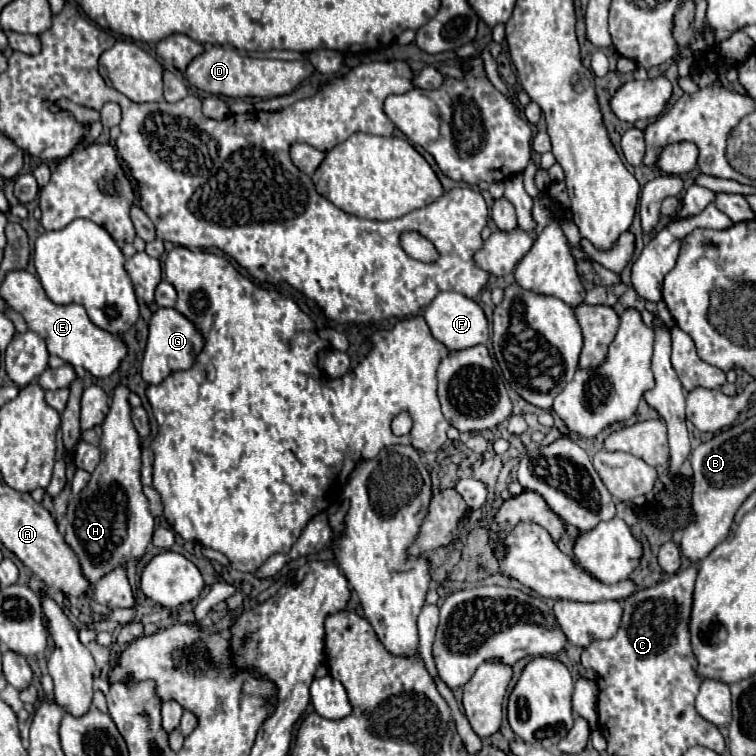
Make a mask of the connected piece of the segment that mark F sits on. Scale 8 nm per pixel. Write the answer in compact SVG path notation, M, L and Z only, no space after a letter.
M438 293L436 299L426 307L424 319L426 319L432 335L442 345L446 345L450 351L462 351L462 349L486 343L490 337L488 321L484 317L482 307L476 301L472 301L460 293Z

